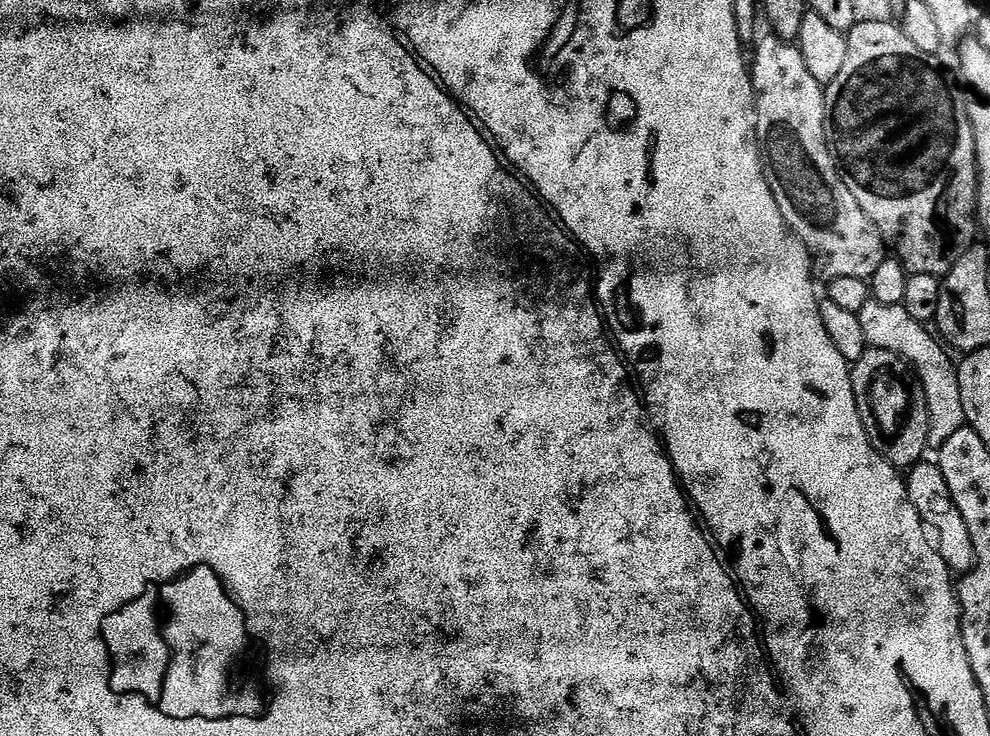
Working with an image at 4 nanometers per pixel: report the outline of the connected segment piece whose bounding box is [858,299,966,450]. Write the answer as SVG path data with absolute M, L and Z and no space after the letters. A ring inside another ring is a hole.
M873 299L862 306L859 312L862 334L873 348L890 350L901 361L912 363L916 371L924 400L928 403L928 448L938 450L958 429L965 427L964 407L960 397L960 387L956 377L957 369L948 368L948 352L931 336L925 325L920 324L910 314L906 314L903 303L884 305Z

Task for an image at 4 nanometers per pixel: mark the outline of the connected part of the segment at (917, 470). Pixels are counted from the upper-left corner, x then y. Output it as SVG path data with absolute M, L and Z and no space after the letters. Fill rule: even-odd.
M921 462L912 466L905 481L907 494L916 513L920 516L920 520L925 524L929 540L936 545L939 557L946 562L946 566L955 575L961 576L972 568L973 544L970 542L969 532L966 530L965 523L962 522L961 515L958 514L949 498L944 476L941 475L940 469L935 463L928 463Z

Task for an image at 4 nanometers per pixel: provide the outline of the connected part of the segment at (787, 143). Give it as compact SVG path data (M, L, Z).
M768 34L765 40L760 40L756 44L756 53L750 56L750 75L752 78L752 92L756 95L756 143L760 146L760 159L764 162L764 176L768 179L770 190L774 194L774 202L778 202L778 210L782 210L782 218L787 222L792 235L797 236L806 247L814 261L815 271L818 273L821 281L837 280L838 278L854 278L855 280L867 281L875 274L878 266L886 258L886 245L882 234L870 222L870 218L862 210L862 206L858 206L858 202L854 202L854 194L850 194L850 190L846 190L846 186L842 182L842 178L838 174L836 164L832 161L832 155L828 153L828 138L826 135L826 121L824 118L824 89L825 85L819 84L814 78L814 74L810 74L810 70L806 67L806 58L802 58L799 47L795 43L787 40L781 40L775 34Z

